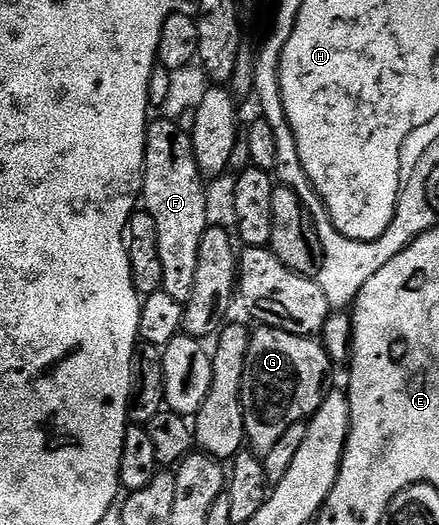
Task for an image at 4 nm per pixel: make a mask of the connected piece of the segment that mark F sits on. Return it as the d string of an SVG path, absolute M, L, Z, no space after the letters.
M168 119L149 122L144 146L143 210L154 217L158 225L158 257L162 257L162 281L164 291L174 301L188 303L194 293L194 273L198 269L198 245L202 233L210 225L208 219L208 195L204 192L206 180L200 174L192 137L176 123Z

